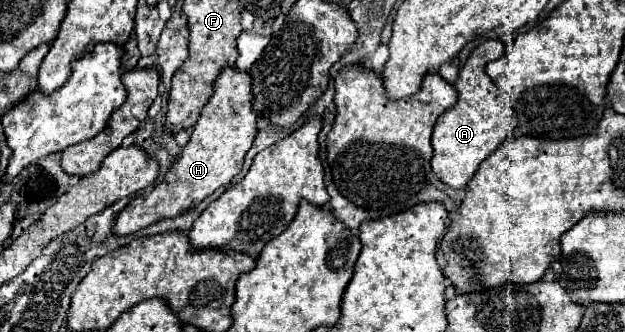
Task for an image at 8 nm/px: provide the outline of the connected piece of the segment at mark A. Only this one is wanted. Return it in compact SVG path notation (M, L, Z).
M486 40L472 50L454 84L454 88L458 90L458 102L436 120L432 134L432 170L440 182L454 190L464 188L476 174L480 162L490 156L508 136L512 136L516 128L516 118L508 104L508 96L498 90L498 86L484 72L484 66L490 60L500 58L502 52L504 44L500 40Z

